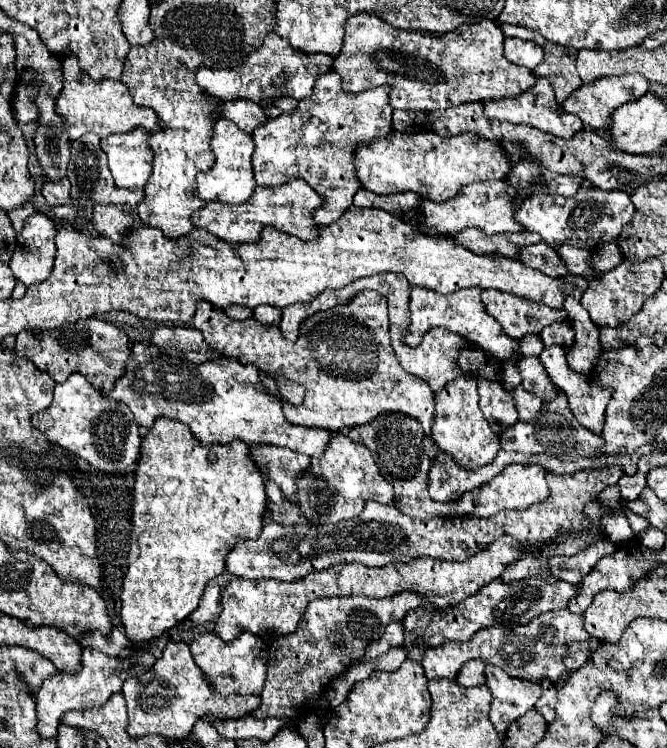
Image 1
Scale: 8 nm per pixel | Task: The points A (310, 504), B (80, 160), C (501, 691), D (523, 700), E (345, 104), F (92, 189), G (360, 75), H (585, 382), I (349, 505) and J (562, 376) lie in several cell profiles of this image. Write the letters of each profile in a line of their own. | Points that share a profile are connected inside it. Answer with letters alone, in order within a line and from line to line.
A I
B F
C D
E
G
H J

